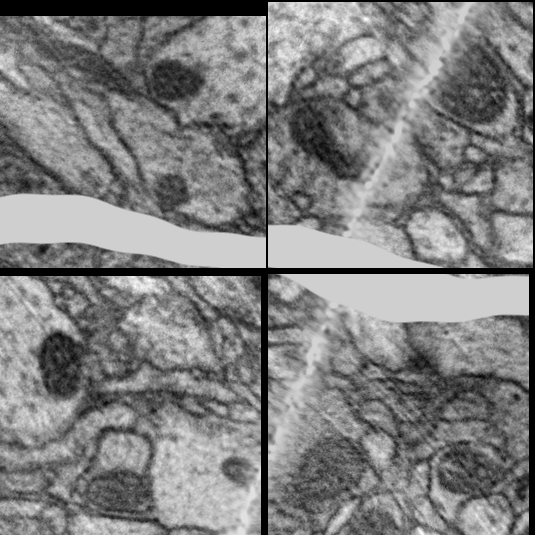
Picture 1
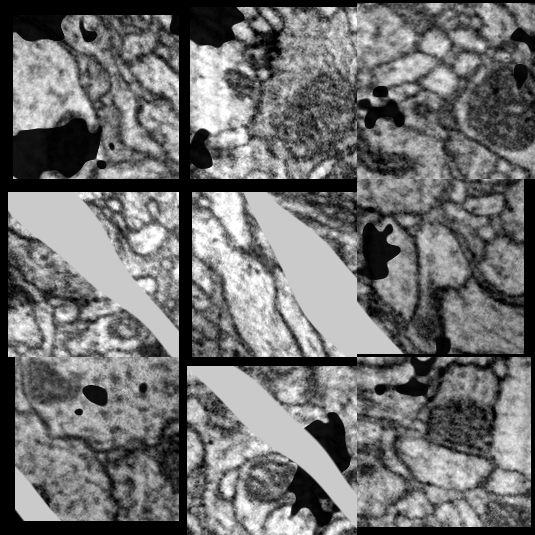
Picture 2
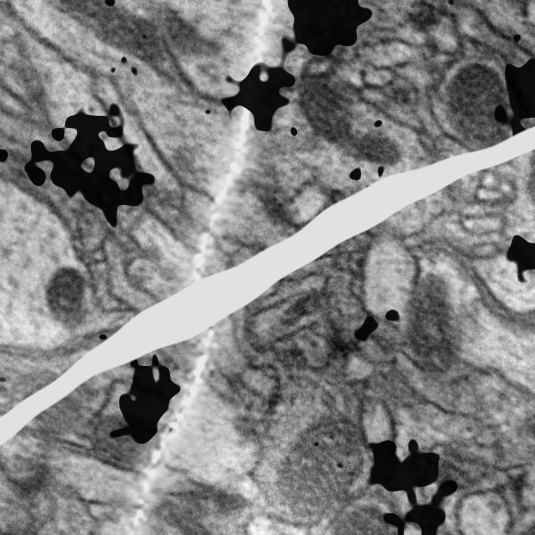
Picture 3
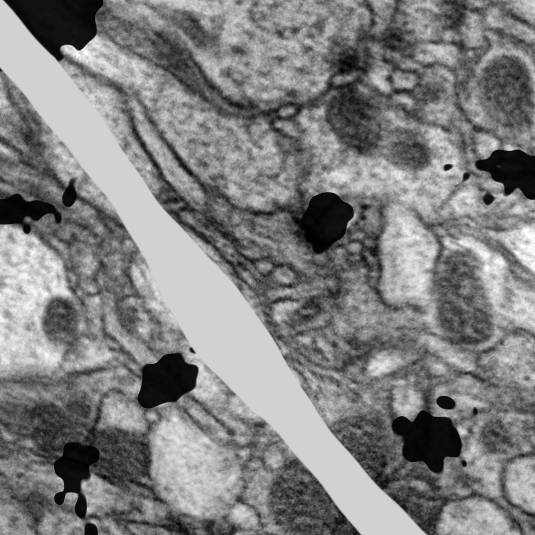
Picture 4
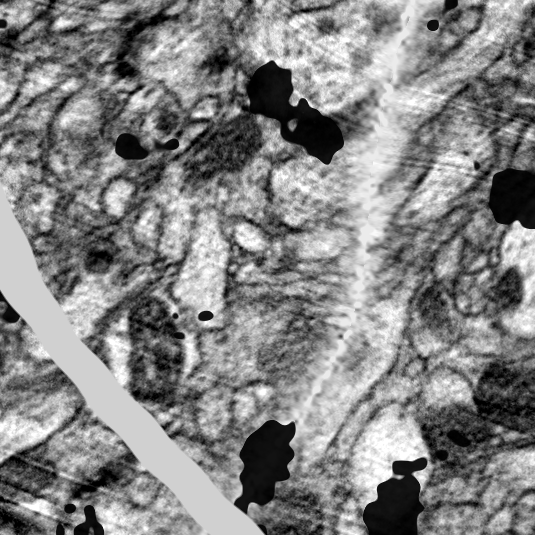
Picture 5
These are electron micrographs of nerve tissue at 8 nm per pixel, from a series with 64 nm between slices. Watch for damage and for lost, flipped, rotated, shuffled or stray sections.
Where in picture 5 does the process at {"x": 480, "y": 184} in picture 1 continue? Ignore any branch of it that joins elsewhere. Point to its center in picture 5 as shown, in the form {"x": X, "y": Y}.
{"x": 122, "y": 237}

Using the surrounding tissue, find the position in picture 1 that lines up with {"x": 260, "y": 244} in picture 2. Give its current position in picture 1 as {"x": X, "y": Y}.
{"x": 49, "y": 86}

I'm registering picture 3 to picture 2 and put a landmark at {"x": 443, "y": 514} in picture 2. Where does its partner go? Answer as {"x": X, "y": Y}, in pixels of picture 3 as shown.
{"x": 112, "y": 532}

